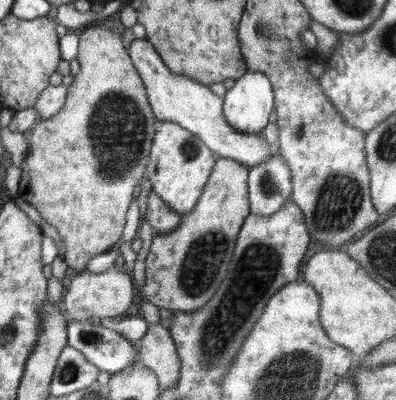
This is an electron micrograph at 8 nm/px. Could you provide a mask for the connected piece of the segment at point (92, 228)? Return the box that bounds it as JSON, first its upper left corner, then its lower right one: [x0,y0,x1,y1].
[18,27,158,273]

